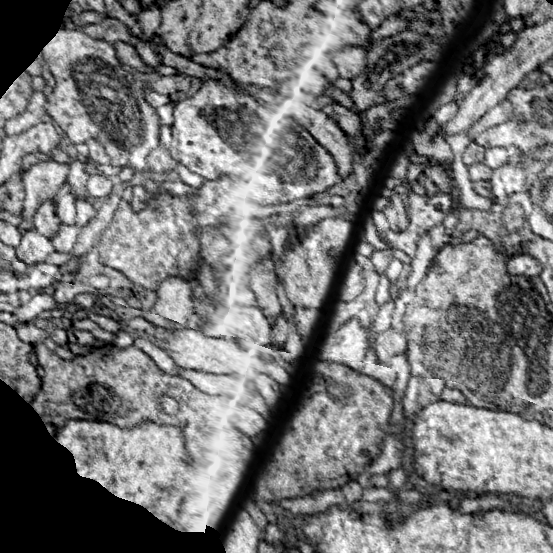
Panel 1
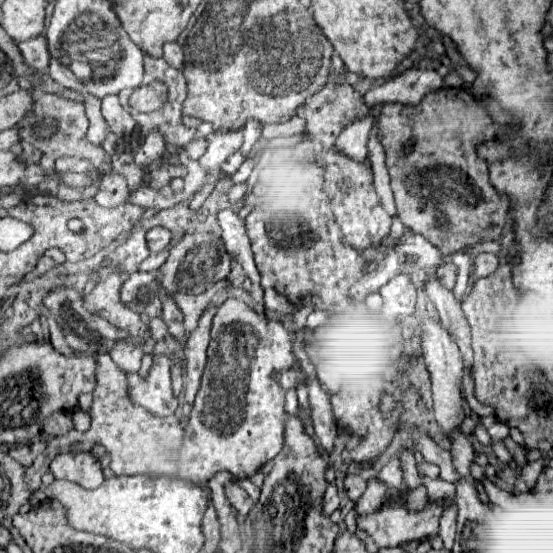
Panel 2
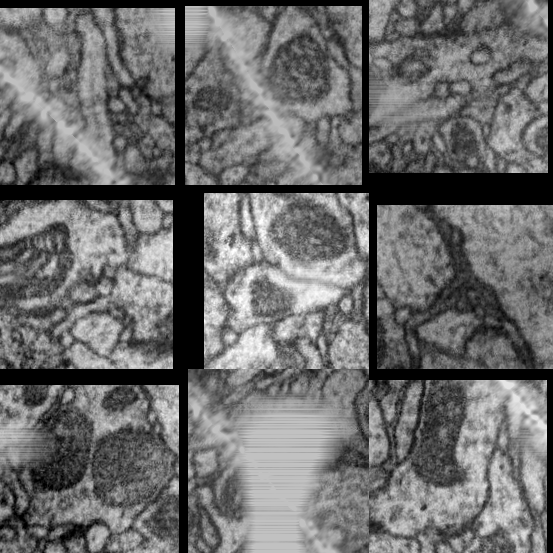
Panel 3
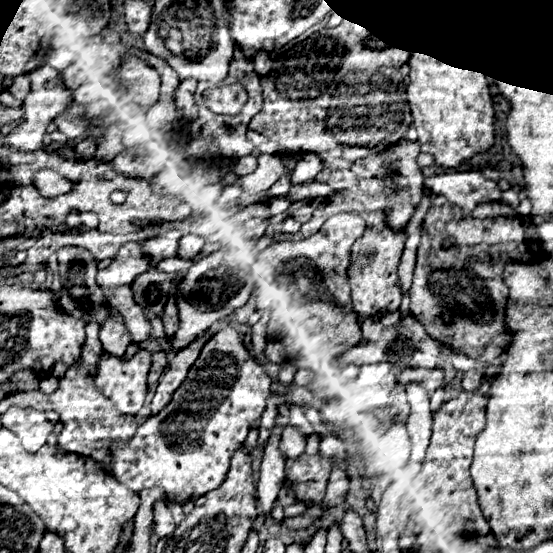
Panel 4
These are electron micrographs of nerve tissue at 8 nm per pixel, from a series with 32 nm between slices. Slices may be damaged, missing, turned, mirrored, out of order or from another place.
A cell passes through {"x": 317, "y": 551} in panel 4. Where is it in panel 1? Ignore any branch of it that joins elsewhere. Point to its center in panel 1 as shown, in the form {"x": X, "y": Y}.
{"x": 86, "y": 212}

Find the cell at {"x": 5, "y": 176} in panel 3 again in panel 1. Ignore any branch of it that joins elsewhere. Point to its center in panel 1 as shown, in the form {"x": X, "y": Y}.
{"x": 98, "y": 186}

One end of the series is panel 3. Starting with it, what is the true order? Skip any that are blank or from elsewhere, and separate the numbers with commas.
3, 4, 2, 1

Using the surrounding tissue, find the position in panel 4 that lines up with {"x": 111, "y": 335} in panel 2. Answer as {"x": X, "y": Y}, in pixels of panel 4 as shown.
{"x": 107, "y": 317}

